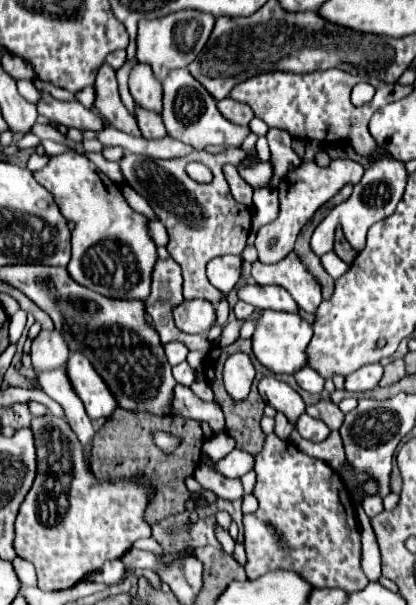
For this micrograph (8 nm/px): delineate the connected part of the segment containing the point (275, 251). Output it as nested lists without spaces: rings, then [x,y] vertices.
[[[334,158],[328,166],[318,166],[316,162],[304,162],[298,168],[292,168],[278,184],[278,198],[280,198],[280,214],[278,218],[260,228],[256,234],[256,250],[258,250],[258,260],[264,264],[274,264],[288,256],[294,250],[294,242],[302,226],[314,216],[314,212],[326,204],[336,192],[340,192],[346,184],[358,184],[362,178],[364,168],[362,164],[354,162],[352,158]]]

